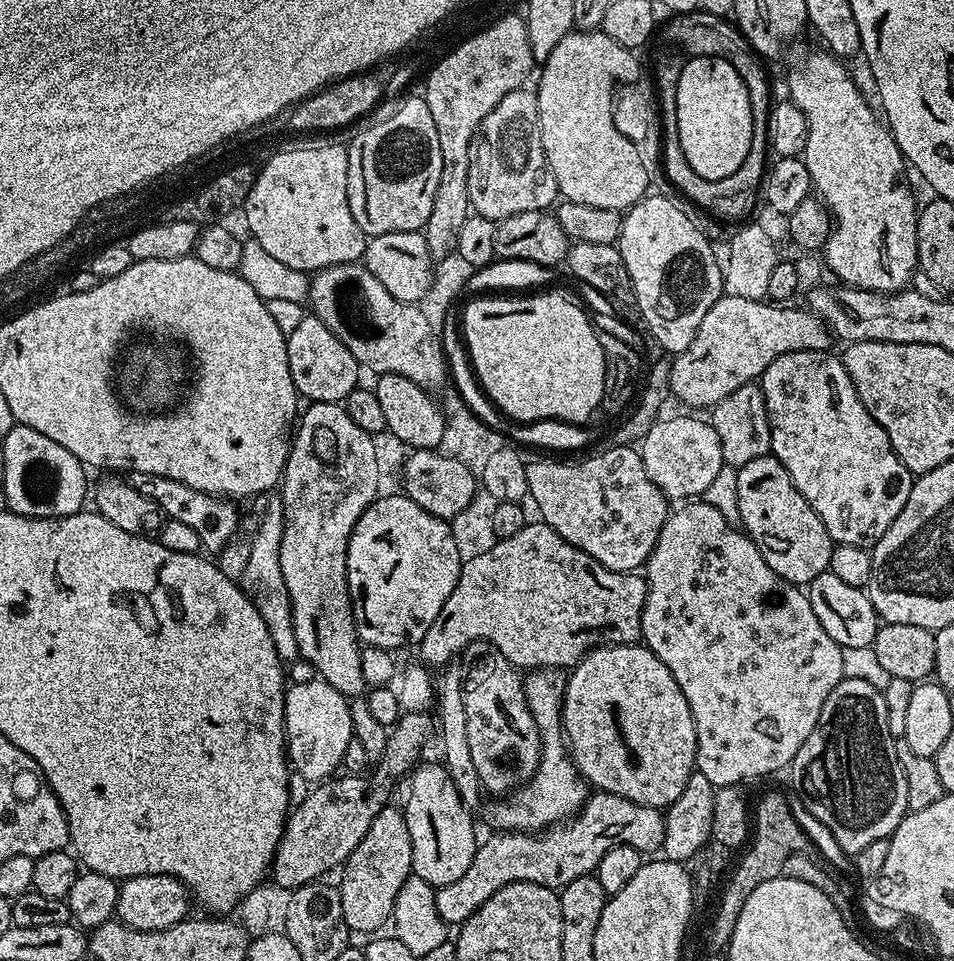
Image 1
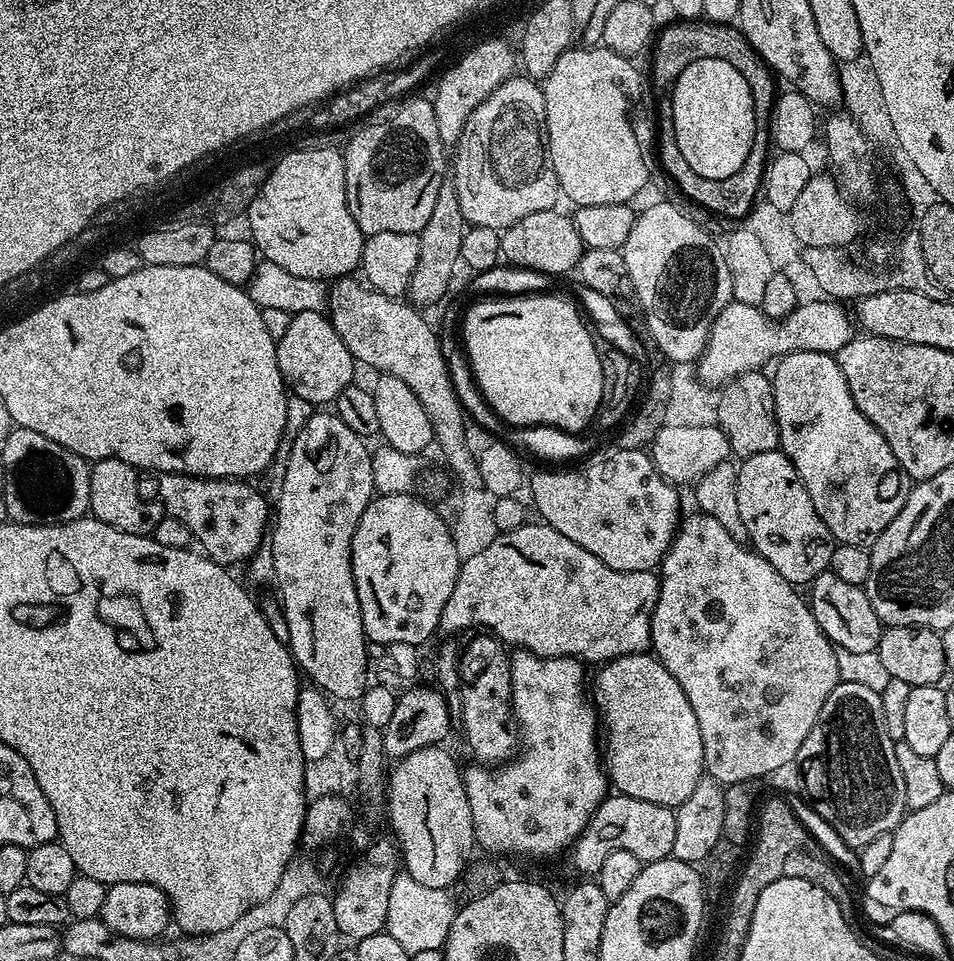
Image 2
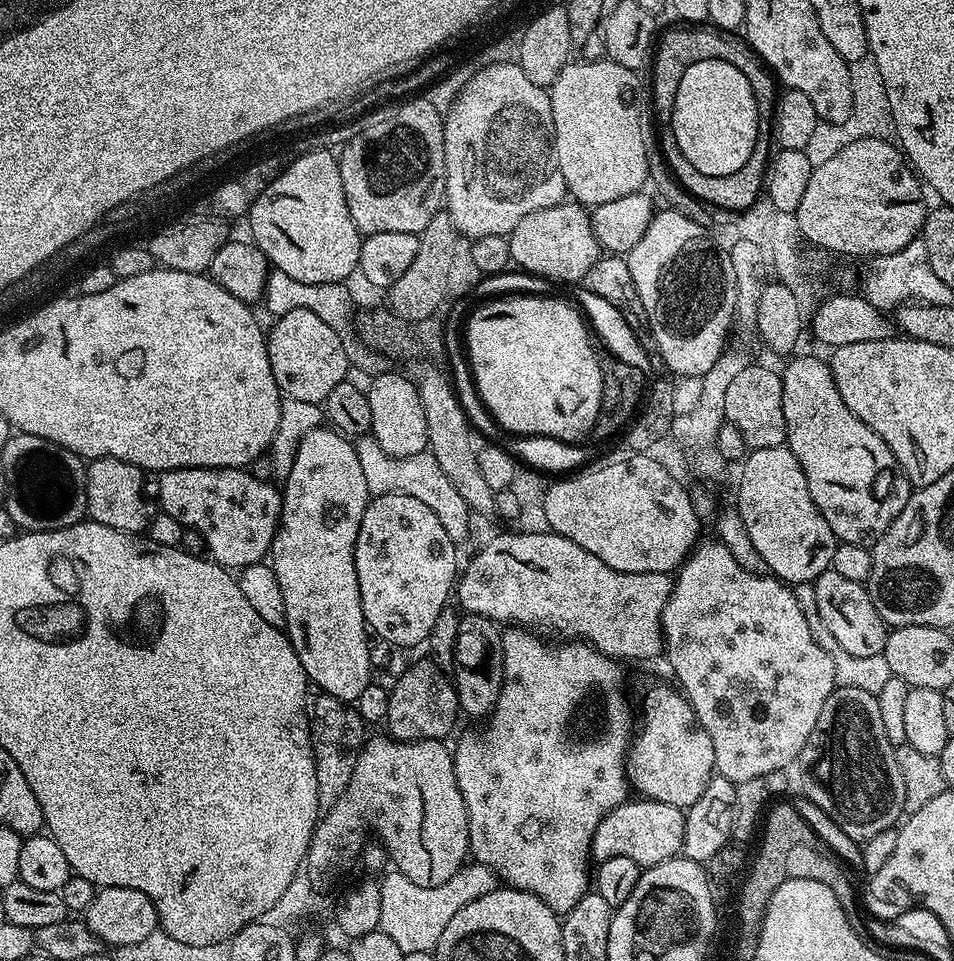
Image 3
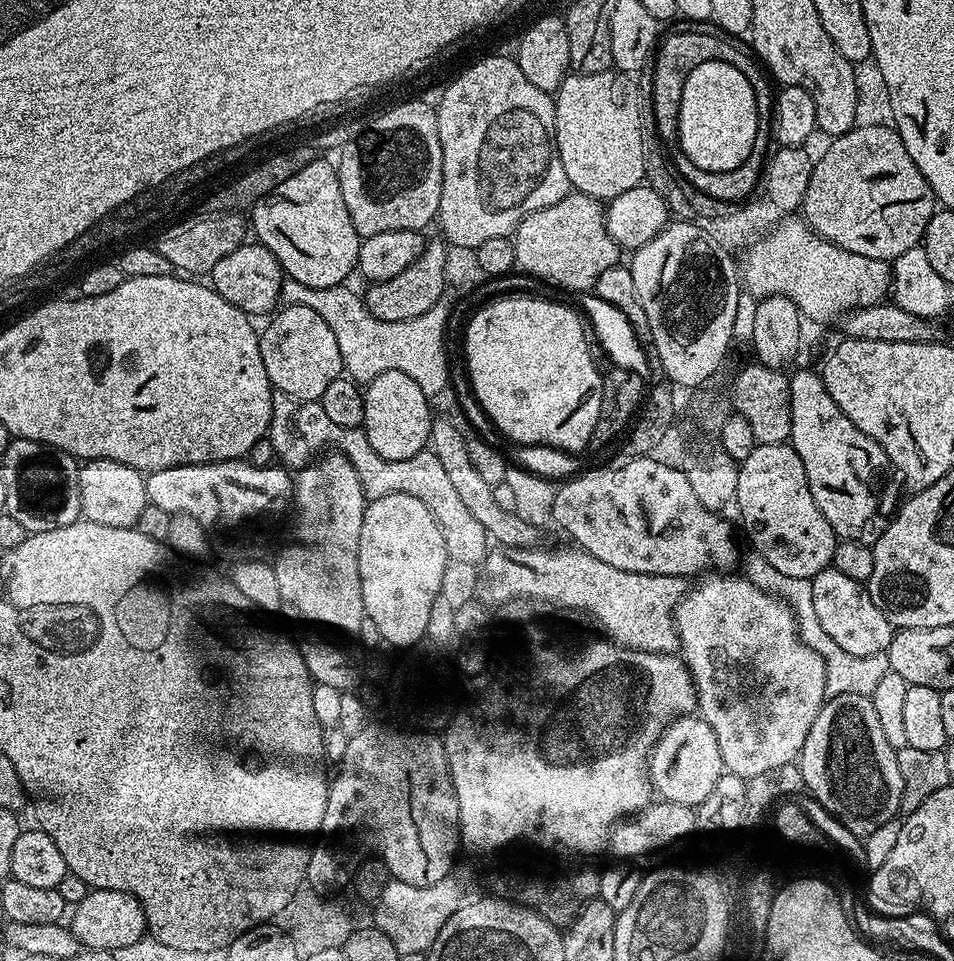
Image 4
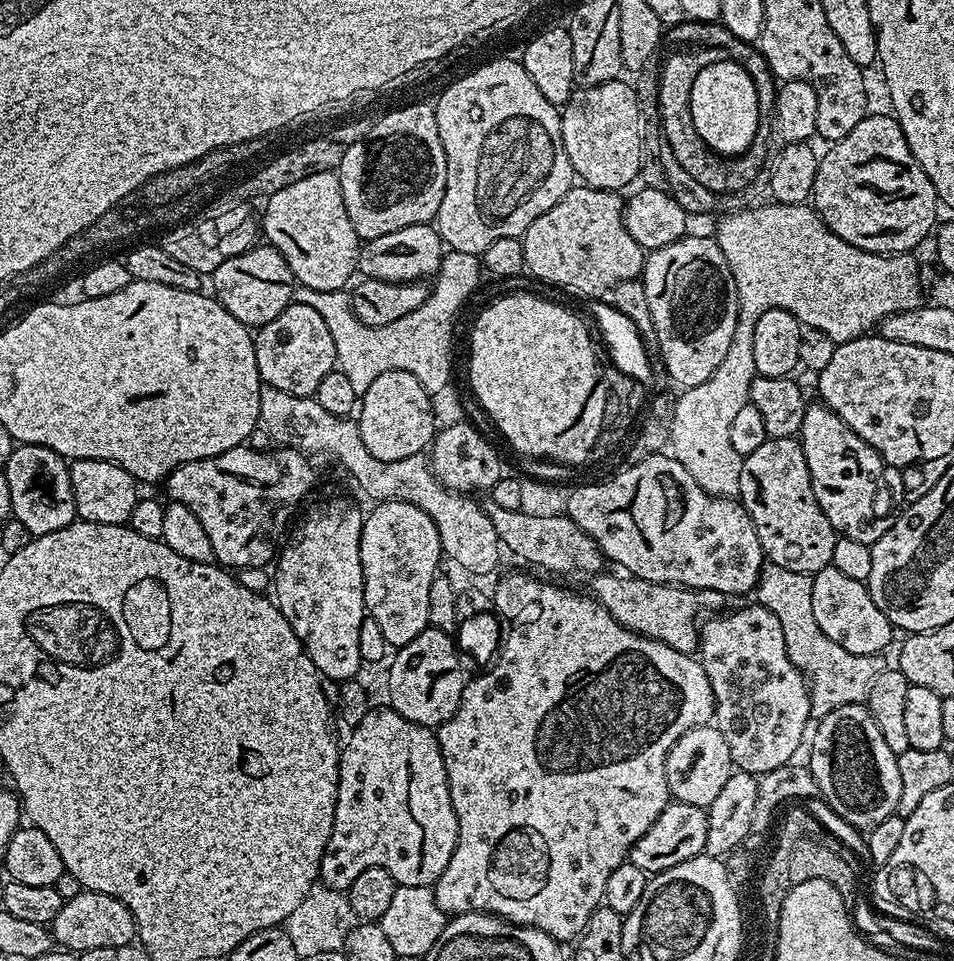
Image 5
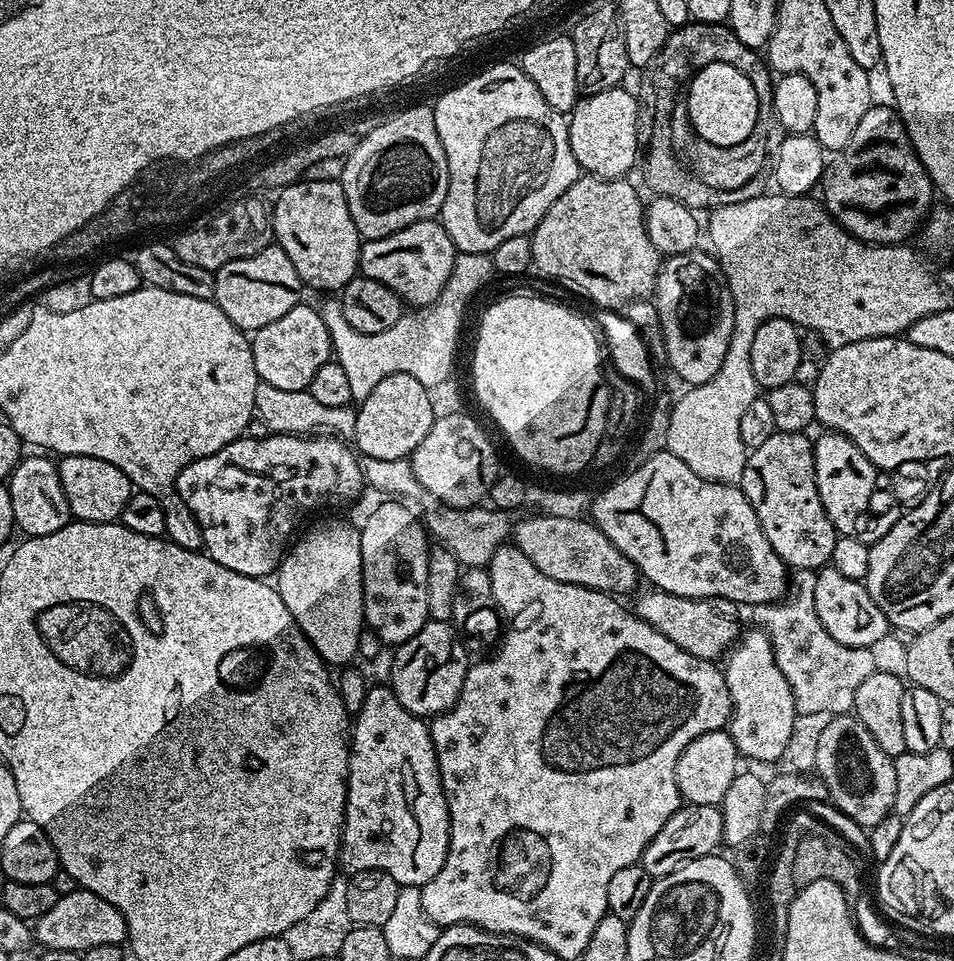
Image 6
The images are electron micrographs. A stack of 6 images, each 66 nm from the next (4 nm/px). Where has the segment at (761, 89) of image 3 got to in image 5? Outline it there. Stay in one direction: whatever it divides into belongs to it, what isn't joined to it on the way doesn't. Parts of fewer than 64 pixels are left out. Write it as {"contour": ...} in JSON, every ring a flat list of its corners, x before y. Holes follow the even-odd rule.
{"contour":[[697,47,695,50,676,50,673,56,662,60,660,68,660,85,658,86,657,106,660,108,661,130,663,132,663,143,667,151,678,160,678,165,683,170,708,187,717,194,728,194,726,192,740,192,748,188,756,180,755,169,742,173,739,170,740,160,736,158,726,159,715,153,703,140,699,139,694,126,687,119,680,120,682,116,682,102,688,101,694,86,694,78,706,66,716,64,722,59,719,48]]}

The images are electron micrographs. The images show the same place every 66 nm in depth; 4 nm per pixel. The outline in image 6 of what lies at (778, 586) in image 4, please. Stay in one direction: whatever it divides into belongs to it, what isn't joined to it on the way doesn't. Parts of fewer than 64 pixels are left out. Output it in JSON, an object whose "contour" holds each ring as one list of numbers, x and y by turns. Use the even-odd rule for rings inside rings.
{"contour":[[797,569,792,576,788,595,782,601,755,604,752,620,771,640,775,662,790,684,797,715,847,715,853,709,858,687,877,671,871,648,842,646,827,633,818,619,814,605,817,581,813,569]]}

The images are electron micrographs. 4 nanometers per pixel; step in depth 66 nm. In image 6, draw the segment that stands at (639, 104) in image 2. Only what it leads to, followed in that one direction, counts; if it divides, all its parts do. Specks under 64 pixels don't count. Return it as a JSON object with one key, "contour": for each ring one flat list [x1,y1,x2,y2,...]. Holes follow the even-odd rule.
{"contour":[[622,87,577,99,567,121,570,150,574,150,574,158,587,175,599,176,602,180,619,180,627,177,632,167,637,167,638,100]]}

